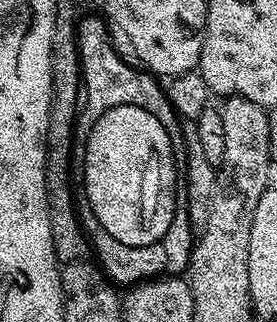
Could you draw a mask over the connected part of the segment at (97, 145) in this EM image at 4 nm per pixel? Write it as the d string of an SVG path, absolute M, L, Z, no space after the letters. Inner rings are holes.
M138 105L111 107L91 127L85 144L83 196L91 203L95 219L103 223L110 235L131 247L144 247L161 242L175 215L175 159L171 139L157 114Z

